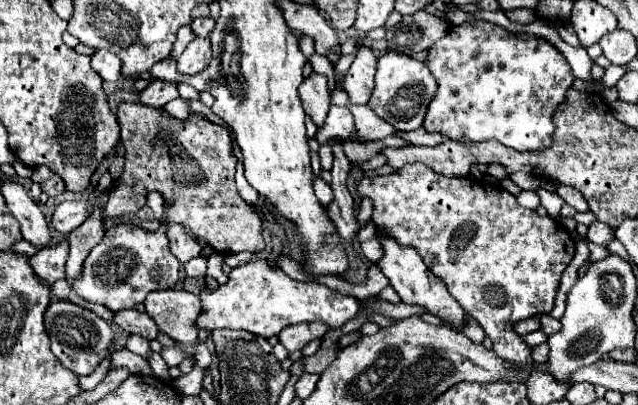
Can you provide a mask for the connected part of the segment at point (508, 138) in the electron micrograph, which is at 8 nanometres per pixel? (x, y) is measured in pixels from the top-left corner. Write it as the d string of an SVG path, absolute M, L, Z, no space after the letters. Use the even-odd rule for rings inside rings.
M487 21L451 25L449 33L429 49L427 65L433 69L439 85L437 95L433 97L433 105L429 105L423 123L427 131L443 133L449 139L497 139L517 151L535 151L549 147L551 133L555 131L551 115L555 107L563 103L565 93L575 79L565 57L549 41L529 35L511 35L503 27Z

